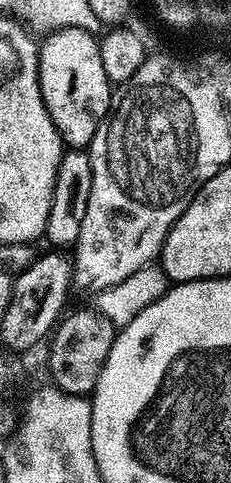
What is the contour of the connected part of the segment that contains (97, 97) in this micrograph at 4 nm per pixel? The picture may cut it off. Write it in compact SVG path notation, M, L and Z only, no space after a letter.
M79 28L56 30L46 38L49 39L45 43L43 41L40 43L37 55L37 71L41 81L43 104L66 147L88 147L90 140L93 139L99 128L99 124L107 117L111 109L111 83L107 72L103 72L101 43L90 31Z

